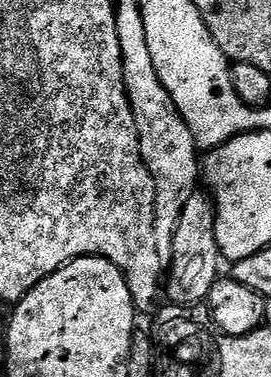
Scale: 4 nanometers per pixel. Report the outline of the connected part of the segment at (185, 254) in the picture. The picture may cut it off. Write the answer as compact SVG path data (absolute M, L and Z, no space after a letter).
M196 189L189 205L185 205L175 234L175 276L172 277L171 284L169 279L165 287L165 295L171 298L168 300L175 305L202 304L213 289L215 280L220 278L219 263L221 264L221 252L215 232L215 201L206 190Z

